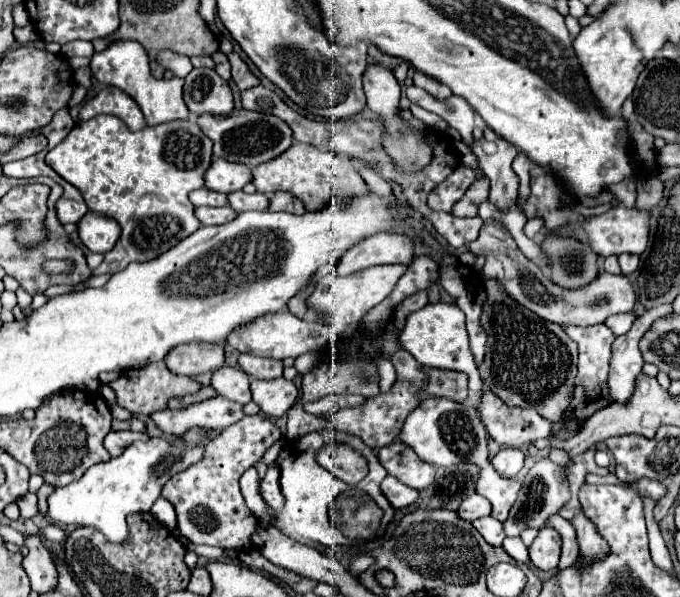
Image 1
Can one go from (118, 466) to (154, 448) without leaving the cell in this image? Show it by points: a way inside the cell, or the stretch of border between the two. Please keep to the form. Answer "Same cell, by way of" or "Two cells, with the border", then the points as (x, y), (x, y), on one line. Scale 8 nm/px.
Same cell, by way of (138, 458)

